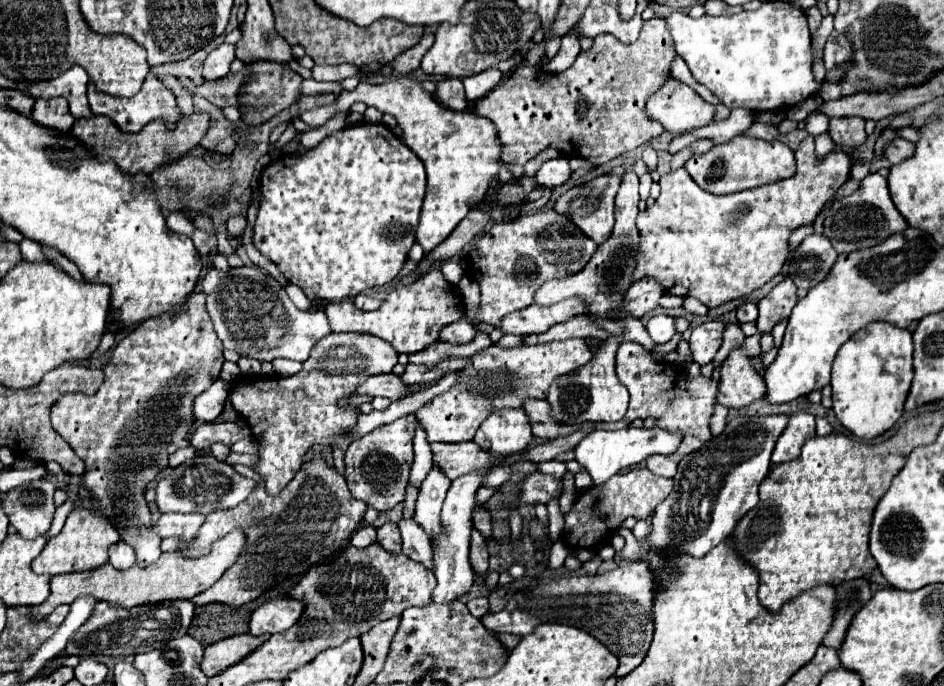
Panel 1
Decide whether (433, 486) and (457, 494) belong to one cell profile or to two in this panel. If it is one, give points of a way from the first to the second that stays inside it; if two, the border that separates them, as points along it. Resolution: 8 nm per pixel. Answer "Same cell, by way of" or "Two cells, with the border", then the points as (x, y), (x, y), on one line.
Two cells, with the border (435, 544), (439, 536), (444, 532), (444, 526), (441, 524), (441, 510), (451, 482)

